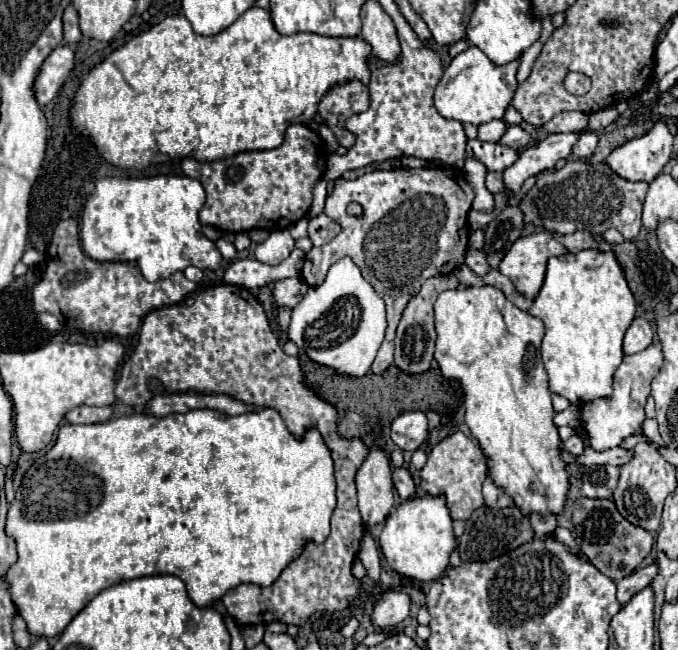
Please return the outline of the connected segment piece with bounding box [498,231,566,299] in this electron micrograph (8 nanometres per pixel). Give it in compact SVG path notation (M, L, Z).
M542 231L528 237L520 237L504 255L498 269L502 275L512 279L514 287L524 297L534 299L544 281L546 261L564 253L566 247L554 237L548 237L546 231Z

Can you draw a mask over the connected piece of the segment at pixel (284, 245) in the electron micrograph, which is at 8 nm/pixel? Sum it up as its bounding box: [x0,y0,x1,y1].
[254,229,294,265]

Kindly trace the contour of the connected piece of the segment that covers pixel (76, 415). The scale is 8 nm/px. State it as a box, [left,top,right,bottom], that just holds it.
[66,405,112,425]

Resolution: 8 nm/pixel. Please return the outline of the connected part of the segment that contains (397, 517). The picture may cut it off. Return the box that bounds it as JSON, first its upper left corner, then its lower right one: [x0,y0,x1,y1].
[380,495,456,581]

